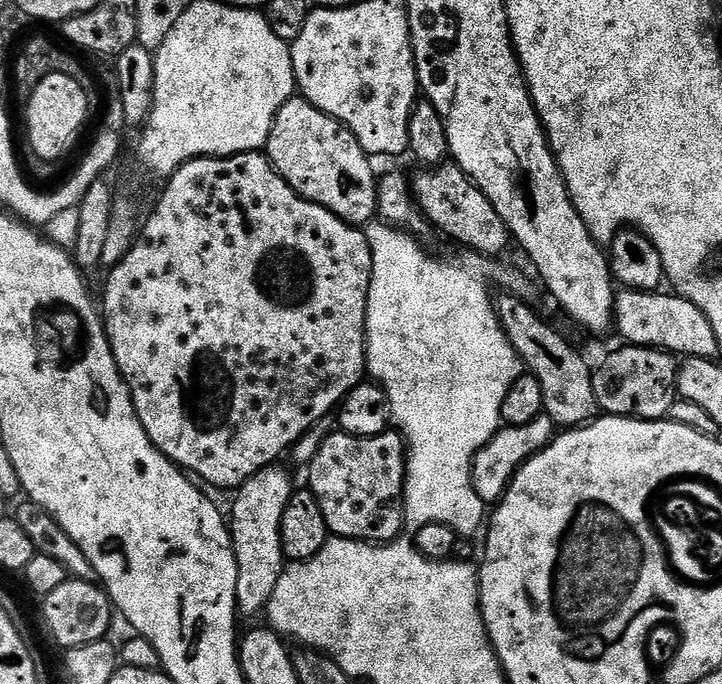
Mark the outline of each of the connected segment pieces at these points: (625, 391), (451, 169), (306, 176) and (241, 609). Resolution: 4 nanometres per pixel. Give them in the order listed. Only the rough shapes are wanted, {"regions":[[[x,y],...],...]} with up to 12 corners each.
{"regions":[[[627,342],[591,369],[597,409],[665,419],[677,361]],[[454,162],[410,180],[429,225],[461,249],[500,258],[498,210]],[[293,98],[272,169],[348,224],[377,215],[378,172],[345,124]],[[281,466],[235,489],[230,512],[239,615],[263,613],[282,571]]]}

